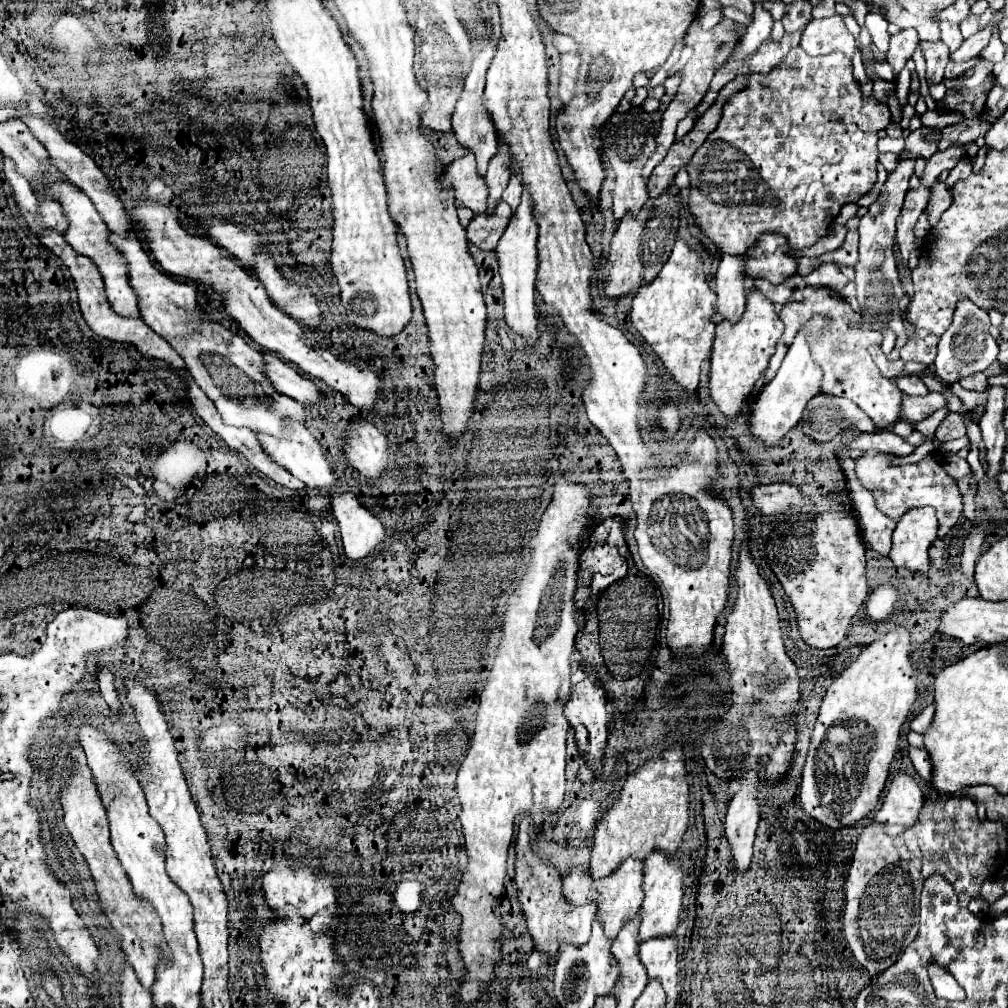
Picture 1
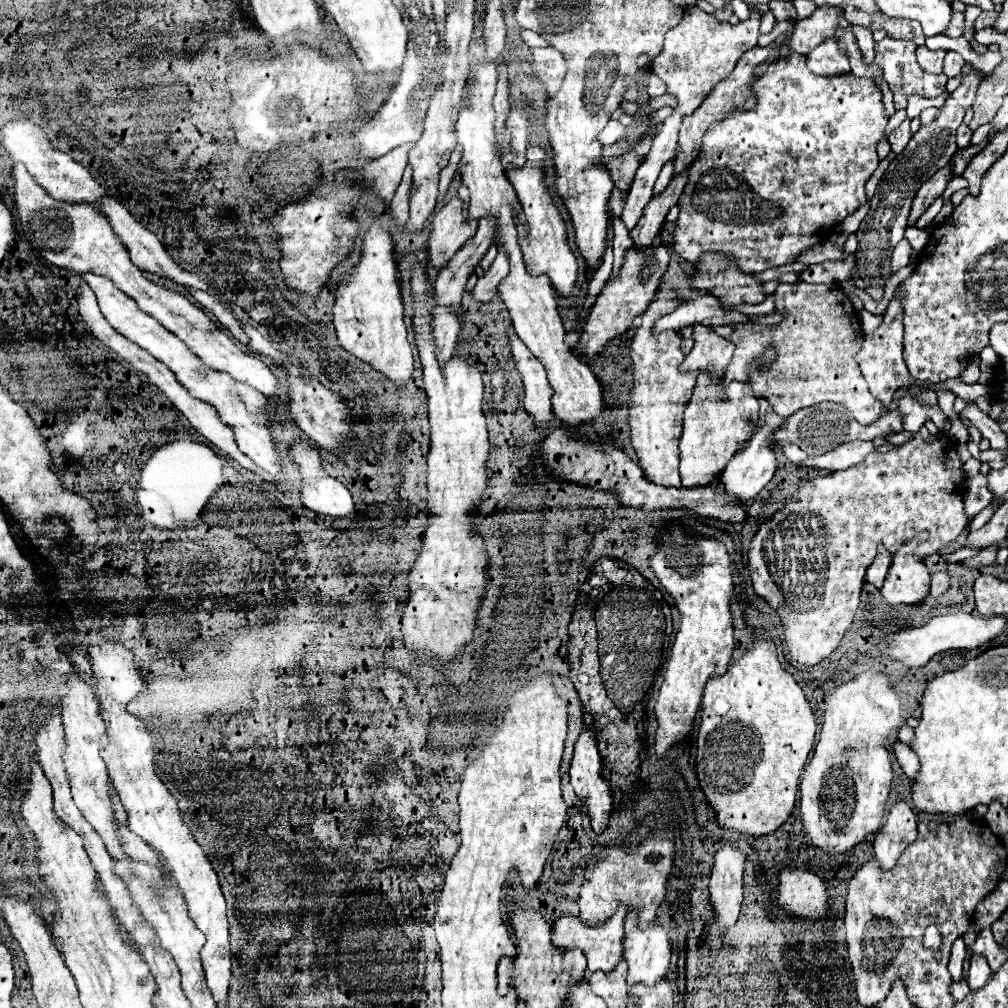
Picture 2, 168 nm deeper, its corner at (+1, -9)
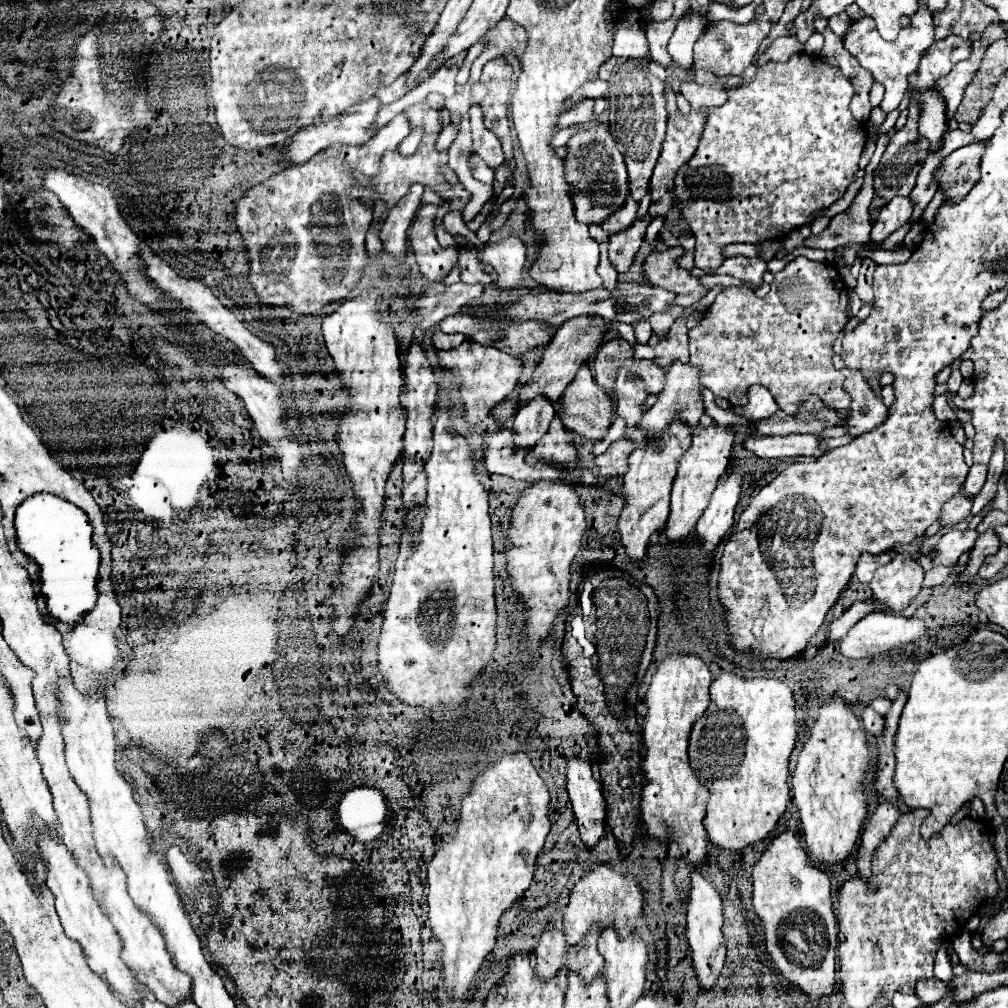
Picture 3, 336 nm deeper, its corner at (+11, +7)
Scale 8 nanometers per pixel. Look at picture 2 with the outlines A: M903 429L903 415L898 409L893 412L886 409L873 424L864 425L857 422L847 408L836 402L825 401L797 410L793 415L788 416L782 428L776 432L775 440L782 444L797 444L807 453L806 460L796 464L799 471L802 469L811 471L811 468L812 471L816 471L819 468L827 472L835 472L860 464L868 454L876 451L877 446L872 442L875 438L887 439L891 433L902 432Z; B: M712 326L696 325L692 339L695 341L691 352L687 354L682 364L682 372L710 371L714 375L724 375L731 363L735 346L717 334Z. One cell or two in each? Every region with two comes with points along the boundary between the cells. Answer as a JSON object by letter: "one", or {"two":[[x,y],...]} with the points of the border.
{"A":{"two":[[871,441],[860,439],[846,441],[840,443],[827,453],[808,457]]},"B":"one"}

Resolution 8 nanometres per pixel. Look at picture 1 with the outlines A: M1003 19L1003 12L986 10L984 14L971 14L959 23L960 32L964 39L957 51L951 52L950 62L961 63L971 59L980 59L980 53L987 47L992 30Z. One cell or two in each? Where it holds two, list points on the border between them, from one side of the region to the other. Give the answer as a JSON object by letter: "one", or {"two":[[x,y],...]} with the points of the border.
{"A":{"two":[[993,12],[984,27],[964,40]]}}

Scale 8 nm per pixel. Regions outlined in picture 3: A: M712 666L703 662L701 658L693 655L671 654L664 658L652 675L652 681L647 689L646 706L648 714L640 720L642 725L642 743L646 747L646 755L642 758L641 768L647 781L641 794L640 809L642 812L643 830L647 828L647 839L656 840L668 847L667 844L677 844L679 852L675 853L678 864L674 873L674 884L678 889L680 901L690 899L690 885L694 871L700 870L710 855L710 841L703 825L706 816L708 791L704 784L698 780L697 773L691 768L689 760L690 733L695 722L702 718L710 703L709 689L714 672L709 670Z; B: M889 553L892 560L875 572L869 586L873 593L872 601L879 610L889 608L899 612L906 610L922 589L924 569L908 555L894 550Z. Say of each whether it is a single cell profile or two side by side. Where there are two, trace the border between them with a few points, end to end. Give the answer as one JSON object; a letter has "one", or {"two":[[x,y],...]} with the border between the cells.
{"A":"one","B":"one"}

